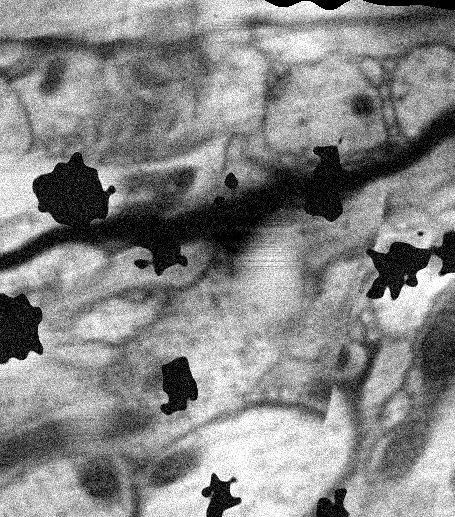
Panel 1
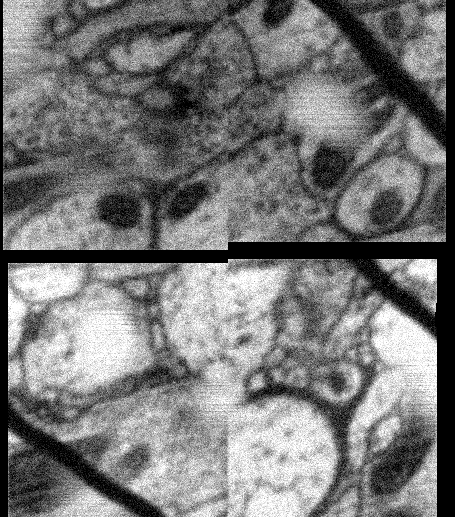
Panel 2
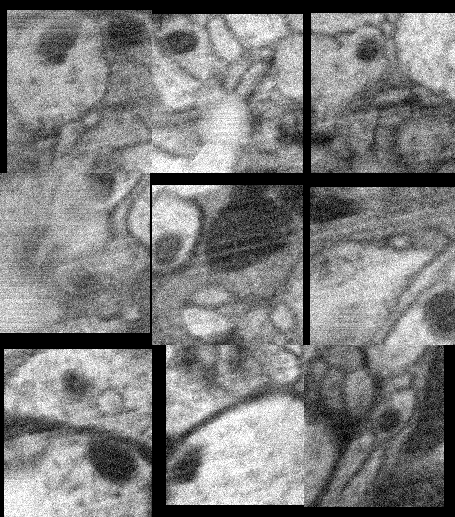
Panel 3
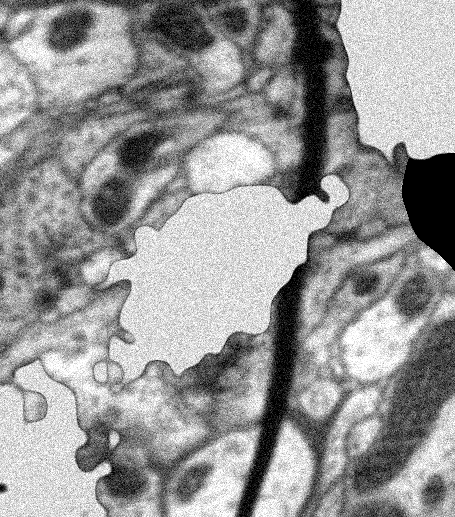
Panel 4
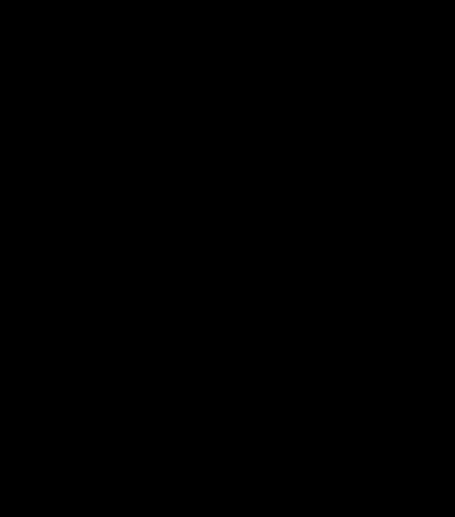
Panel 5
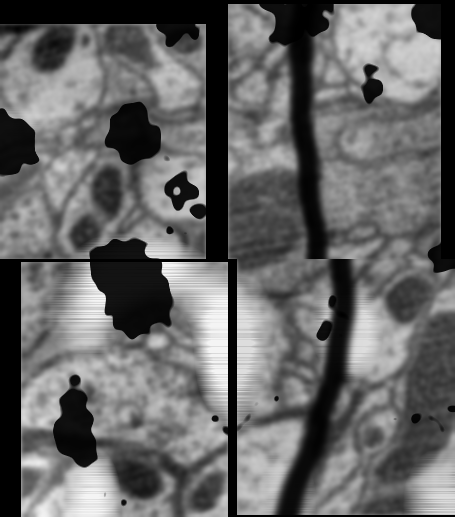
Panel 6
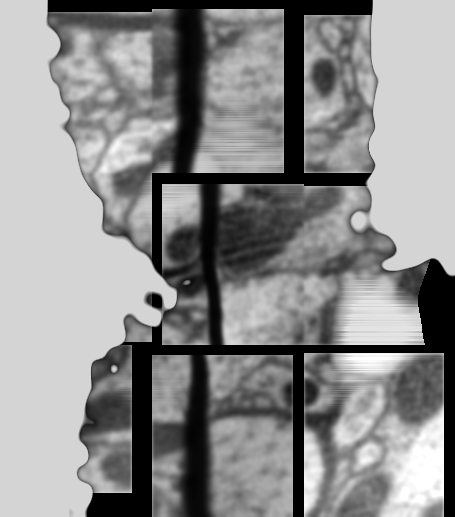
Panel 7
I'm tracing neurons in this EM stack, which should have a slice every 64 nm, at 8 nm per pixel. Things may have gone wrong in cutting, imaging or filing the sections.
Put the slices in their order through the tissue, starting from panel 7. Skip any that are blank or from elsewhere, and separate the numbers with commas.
7, 1, 2, 4, 6, 3

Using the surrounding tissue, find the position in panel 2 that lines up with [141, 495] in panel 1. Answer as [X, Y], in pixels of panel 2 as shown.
[162, 225]

